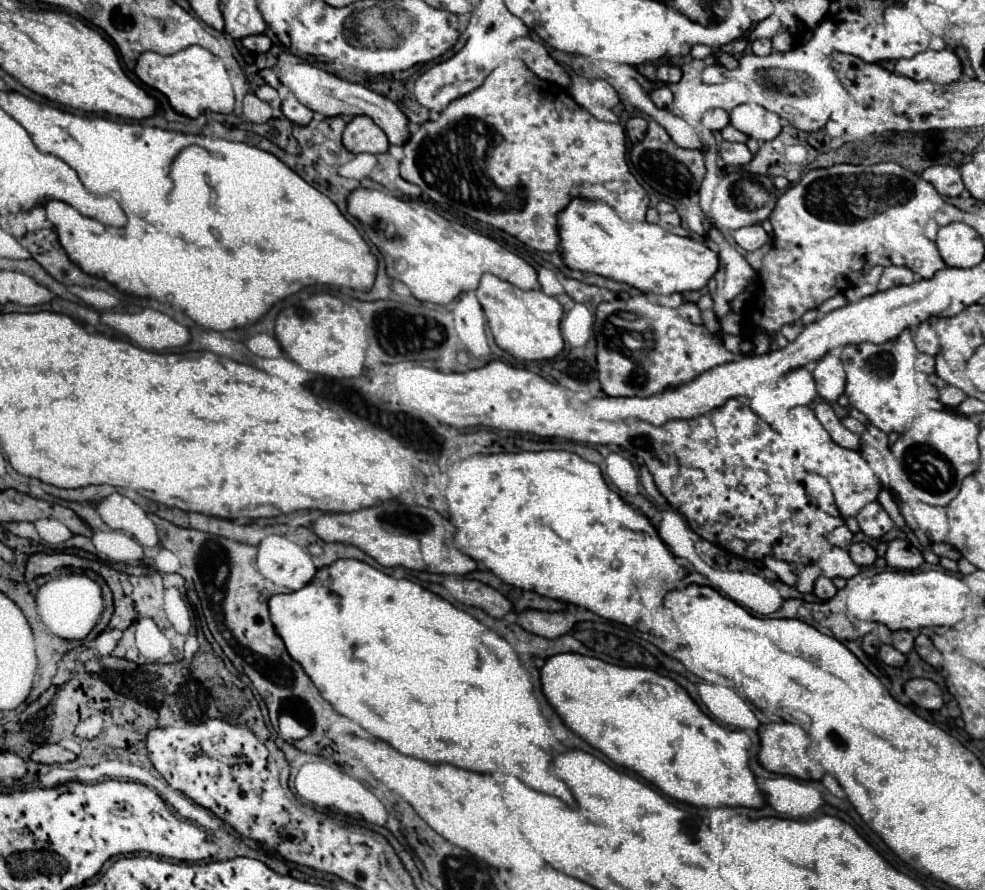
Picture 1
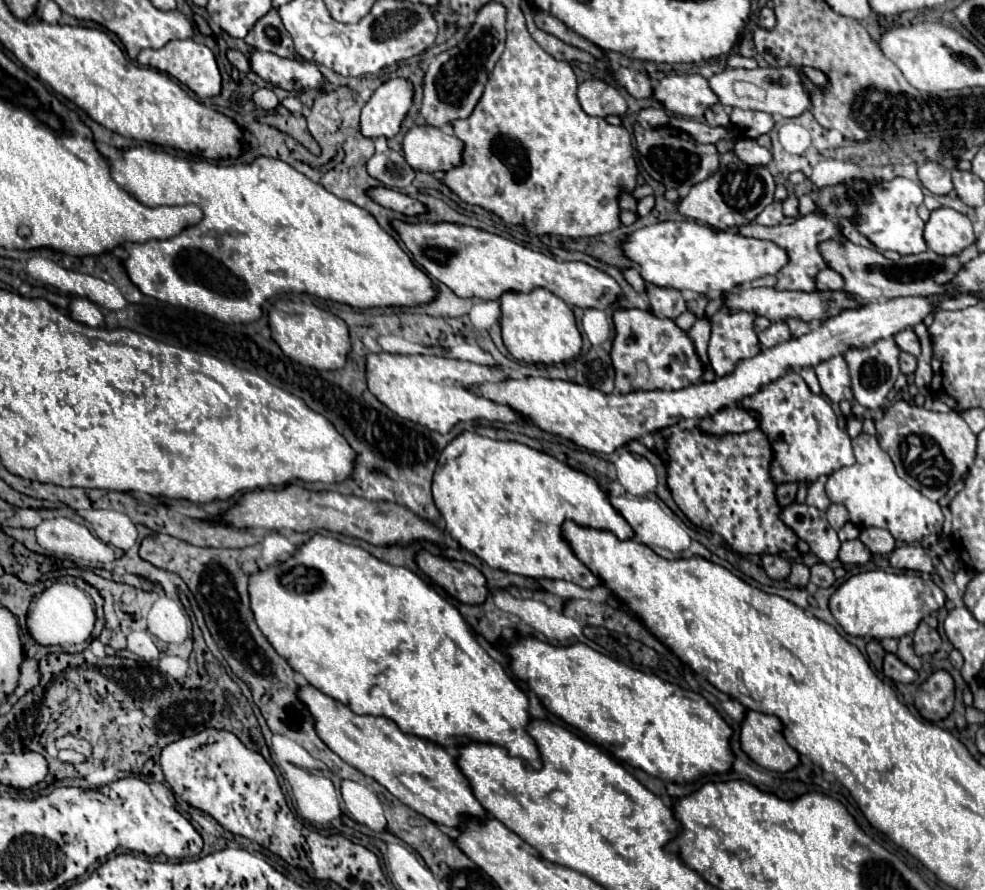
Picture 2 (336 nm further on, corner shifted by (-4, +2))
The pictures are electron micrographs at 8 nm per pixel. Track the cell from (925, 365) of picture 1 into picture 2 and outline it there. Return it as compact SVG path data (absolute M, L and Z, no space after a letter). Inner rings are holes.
M902 351L900 353L900 371L904 375L912 375L914 369L916 369L916 357L912 357L912 355L908 355L908 353Z

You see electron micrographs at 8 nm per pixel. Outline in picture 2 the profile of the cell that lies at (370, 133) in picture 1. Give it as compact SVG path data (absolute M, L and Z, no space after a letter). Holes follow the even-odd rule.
M396 77L384 81L362 107L362 135L370 139L382 135L392 139L394 135L398 135L400 125L412 105L412 97L414 91L408 79Z

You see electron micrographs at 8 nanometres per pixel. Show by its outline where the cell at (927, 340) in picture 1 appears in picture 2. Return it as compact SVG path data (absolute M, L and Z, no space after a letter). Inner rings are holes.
M904 329L904 331L896 333L894 335L894 343L898 345L900 351L906 351L906 353L910 353L914 357L920 355L920 343L918 343L918 337L914 335L912 329Z

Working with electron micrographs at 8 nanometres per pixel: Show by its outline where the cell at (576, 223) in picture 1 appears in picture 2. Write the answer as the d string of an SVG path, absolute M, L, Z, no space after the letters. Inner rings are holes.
M664 221L642 227L624 241L628 259L640 265L642 279L658 287L690 289L694 293L728 293L764 275L776 275L786 263L786 249L772 241L744 237L740 233L720 231L696 221Z

